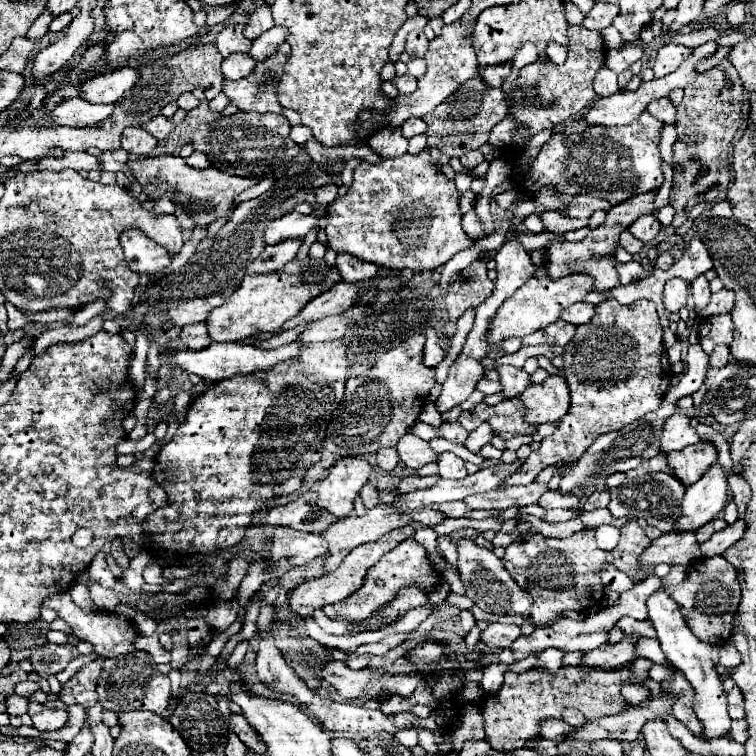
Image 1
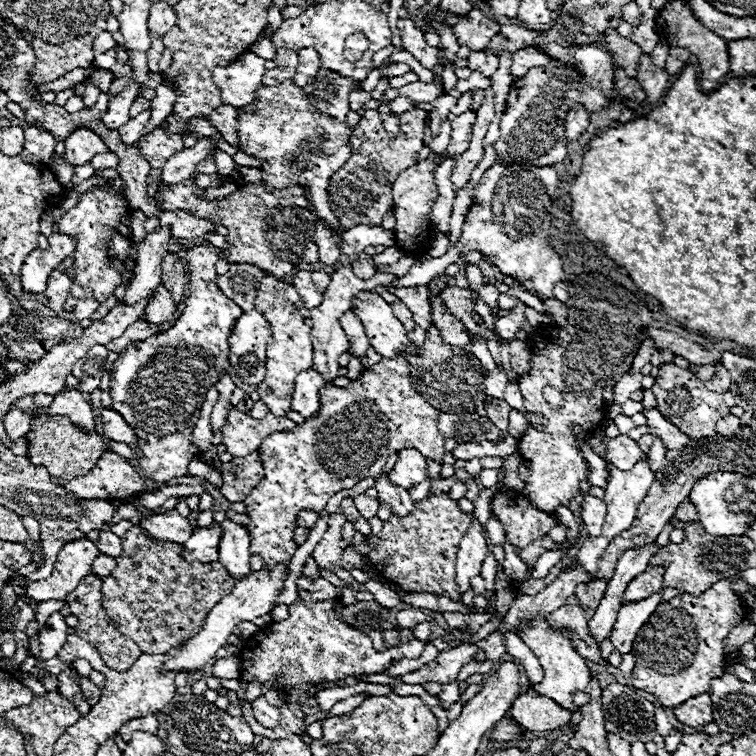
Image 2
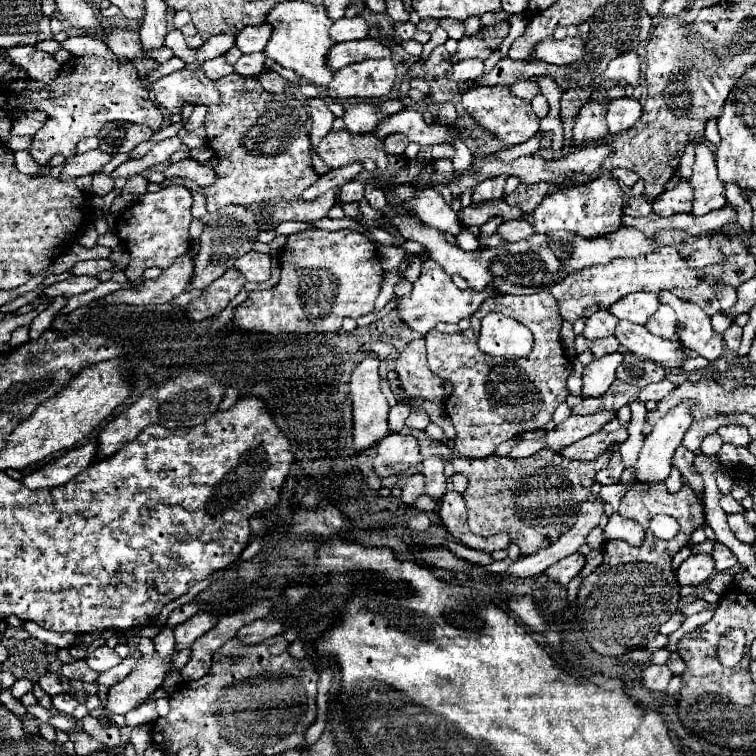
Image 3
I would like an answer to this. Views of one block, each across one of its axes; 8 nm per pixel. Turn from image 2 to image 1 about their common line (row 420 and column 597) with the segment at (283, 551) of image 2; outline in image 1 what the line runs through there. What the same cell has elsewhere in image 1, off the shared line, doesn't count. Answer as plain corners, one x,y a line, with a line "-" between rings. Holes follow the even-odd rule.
606,298
594,310
596,312
592,316
592,322
576,328
572,342
568,342
568,346
564,348
564,354
562,354
562,358
564,358
562,370
564,370
564,378
568,382
570,398
572,398
572,406
570,406
568,414
562,418
562,426
558,424
556,432
542,440
540,448
534,450
526,458
526,462
512,476
508,476
504,480
502,488
532,484
536,480
536,476
550,464
572,464
572,462
580,460
580,456
584,454
584,450
588,450
588,446
594,442
594,438
598,438
604,432
622,430
624,426
632,424
634,420
642,418
646,412
656,410
658,404
662,402
662,398
670,386
672,372
670,372
666,348
662,344
664,330
658,322
656,306
648,300
640,300
632,306
622,306
614,298

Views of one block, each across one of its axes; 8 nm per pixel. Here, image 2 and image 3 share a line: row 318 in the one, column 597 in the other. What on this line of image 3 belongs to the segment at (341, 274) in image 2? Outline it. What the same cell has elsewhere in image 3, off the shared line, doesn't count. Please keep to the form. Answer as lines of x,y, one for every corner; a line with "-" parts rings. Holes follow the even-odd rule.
600,310
596,314
592,314
588,320
586,320
586,328
584,328
584,338
588,340
598,340
598,338
606,338
606,336
612,336
614,334
614,328
618,324
618,318
608,312
608,310

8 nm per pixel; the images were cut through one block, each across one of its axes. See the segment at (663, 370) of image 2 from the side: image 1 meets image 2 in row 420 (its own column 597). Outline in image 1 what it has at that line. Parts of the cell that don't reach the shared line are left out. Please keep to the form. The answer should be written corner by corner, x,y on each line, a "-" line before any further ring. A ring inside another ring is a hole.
638,658
632,668
622,666
622,670
584,670
582,666
566,666
560,668
556,674
528,670
522,674
506,672
504,686
496,694
488,694
488,700
482,706
484,726
486,726
486,740
498,752
512,752
526,744
528,738
538,734
538,726
546,718
560,718
564,708
576,708
584,714
586,720
612,716
622,712
626,700
620,694
620,686
624,682
640,684
648,678
648,668
652,666
650,660

